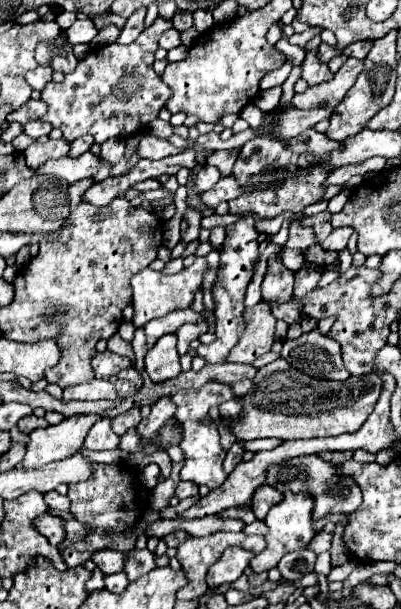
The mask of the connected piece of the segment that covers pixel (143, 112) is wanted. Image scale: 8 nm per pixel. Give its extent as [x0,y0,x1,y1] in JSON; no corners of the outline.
[42,16,172,144]

